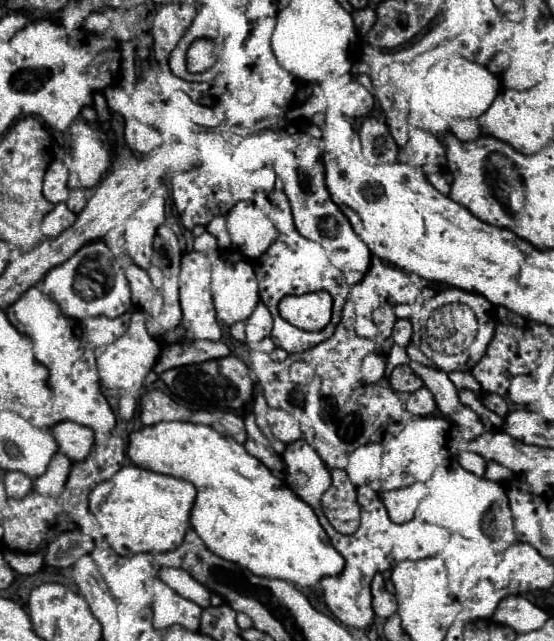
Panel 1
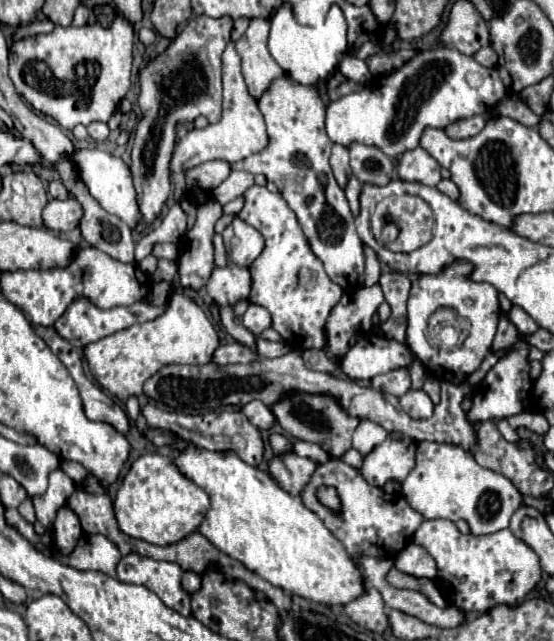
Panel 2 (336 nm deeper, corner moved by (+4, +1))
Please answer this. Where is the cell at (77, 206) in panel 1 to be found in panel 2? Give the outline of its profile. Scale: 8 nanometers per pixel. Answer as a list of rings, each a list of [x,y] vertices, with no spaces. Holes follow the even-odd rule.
[[[53,179],[49,183],[49,195],[55,197],[55,199],[67,199],[69,197],[69,191],[65,189],[65,185],[63,185],[61,179]]]

